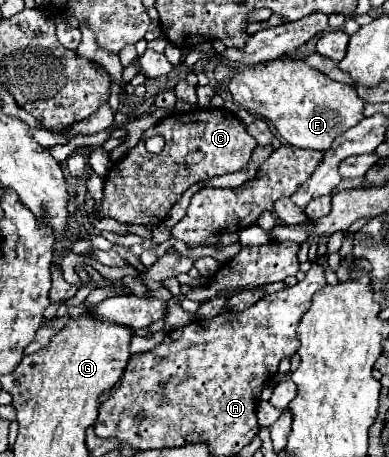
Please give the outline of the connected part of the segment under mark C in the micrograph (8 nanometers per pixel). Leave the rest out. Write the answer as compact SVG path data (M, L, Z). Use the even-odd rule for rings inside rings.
M194 109L188 113L172 113L156 127L144 131L140 143L120 161L116 161L104 181L102 203L96 209L96 217L112 217L118 223L128 225L160 225L170 207L182 197L182 193L202 181L218 175L240 171L256 147L256 139L246 133L244 123L226 109ZM152 135L162 135L166 147L162 153L152 155L146 151L144 141Z

